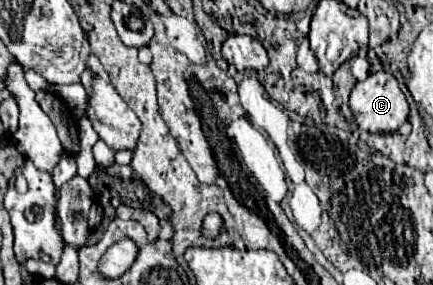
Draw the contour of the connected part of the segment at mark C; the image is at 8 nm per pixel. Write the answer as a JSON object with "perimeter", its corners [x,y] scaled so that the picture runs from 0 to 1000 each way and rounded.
{"perimeter":[[[898,253],[852,260],[838,288],[824,288],[811,323],[806,372],[811,372],[811,393],[820,407],[820,428],[829,435],[829,449],[838,449],[848,463],[871,463],[871,470],[912,463],[926,435],[940,428],[940,407],[945,407],[940,344],[926,323],[912,267]]]}

